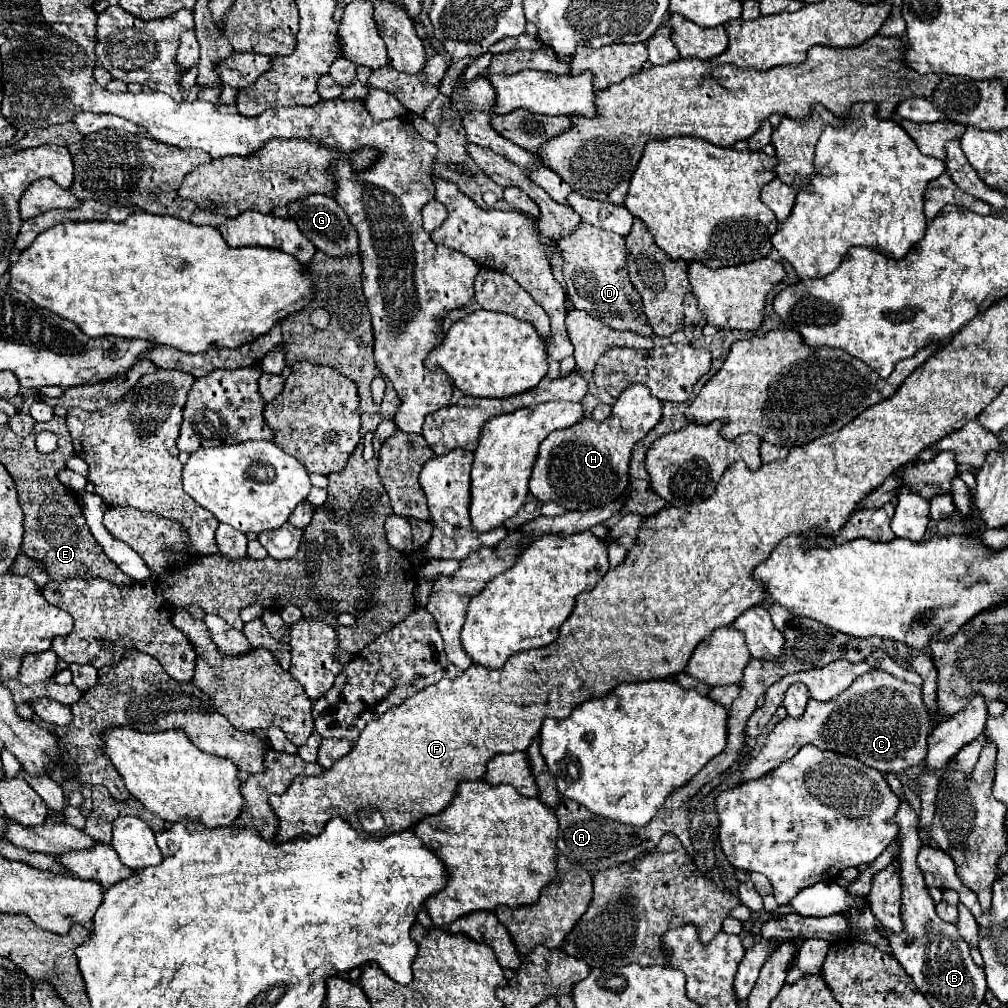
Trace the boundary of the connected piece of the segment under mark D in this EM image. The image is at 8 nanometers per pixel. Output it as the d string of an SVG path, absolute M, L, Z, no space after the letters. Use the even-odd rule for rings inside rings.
M580 221L580 225L570 235L556 239L556 245L564 261L562 273L566 281L566 293L576 309L588 311L592 317L598 317L598 321L614 329L652 337L652 329L646 321L646 315L642 313L640 295L636 289L632 289L628 279L624 237Z

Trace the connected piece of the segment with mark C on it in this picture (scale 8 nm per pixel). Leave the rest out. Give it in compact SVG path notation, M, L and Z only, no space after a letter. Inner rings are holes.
M872 669L858 677L844 693L840 693L840 697L826 703L810 699L806 713L800 719L788 717L786 721L780 721L768 733L766 745L758 751L758 755L750 757L742 767L738 783L754 781L766 775L794 757L800 747L808 743L818 749L856 757L880 773L902 773L912 765L920 765L926 757L926 737L930 729L932 721L922 703L922 689L896 679L886 671Z

